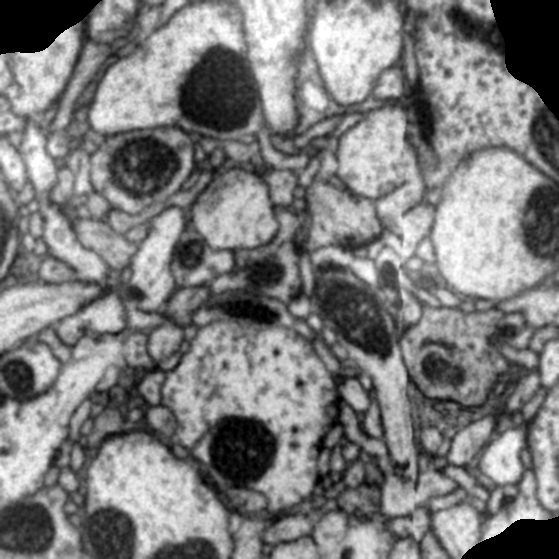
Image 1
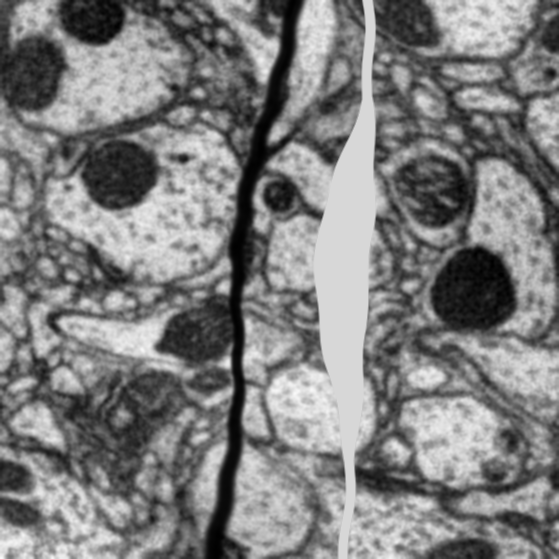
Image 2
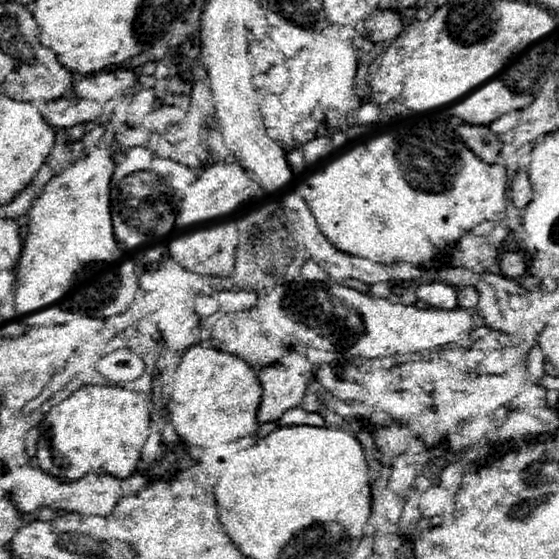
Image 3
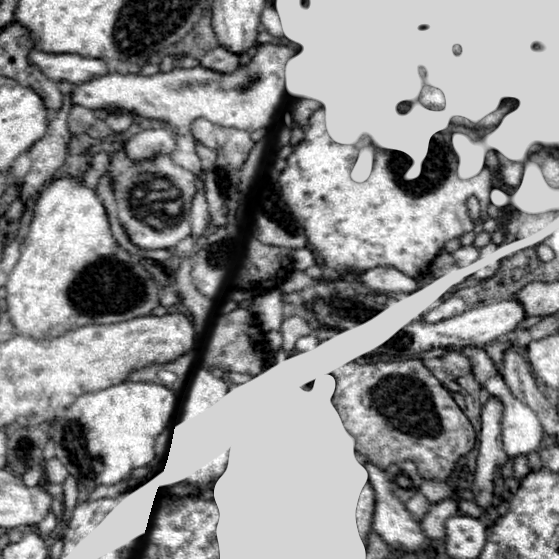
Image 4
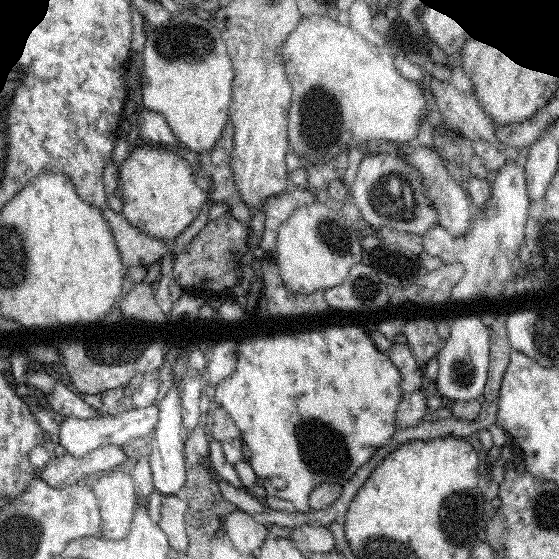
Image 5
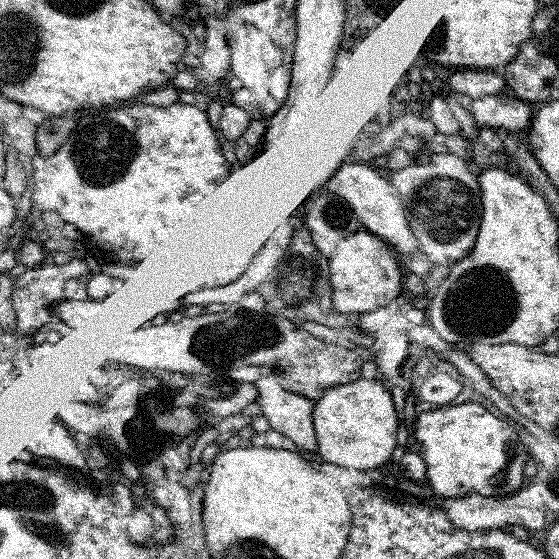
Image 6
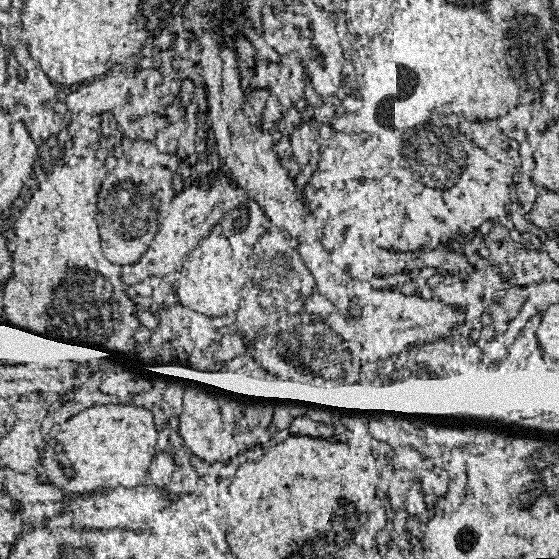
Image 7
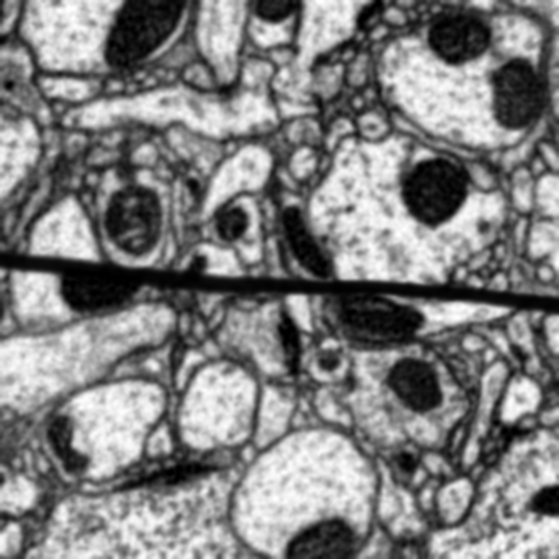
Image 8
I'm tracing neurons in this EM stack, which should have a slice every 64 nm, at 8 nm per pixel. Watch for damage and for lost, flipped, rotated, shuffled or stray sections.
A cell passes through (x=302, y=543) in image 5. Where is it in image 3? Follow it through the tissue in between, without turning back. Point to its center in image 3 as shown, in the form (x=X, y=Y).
(x=522, y=191)

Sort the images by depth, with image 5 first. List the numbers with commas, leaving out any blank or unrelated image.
5, 4, 8, 1, 2, 6, 3, 7

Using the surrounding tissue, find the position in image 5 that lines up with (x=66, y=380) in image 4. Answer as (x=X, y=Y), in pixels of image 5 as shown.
(x=249, y=52)

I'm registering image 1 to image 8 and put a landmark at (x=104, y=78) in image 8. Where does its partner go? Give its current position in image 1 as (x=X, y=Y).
(x=13, y=190)

